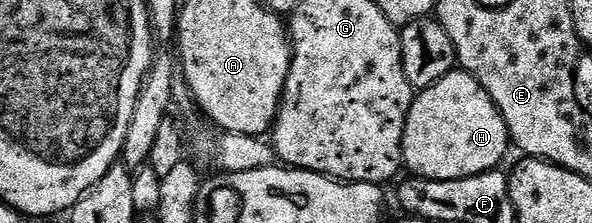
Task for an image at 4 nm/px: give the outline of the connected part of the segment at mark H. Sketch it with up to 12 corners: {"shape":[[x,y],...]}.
{"shape":[[472,73],[412,100],[402,164],[428,181],[476,177],[509,150]]}

